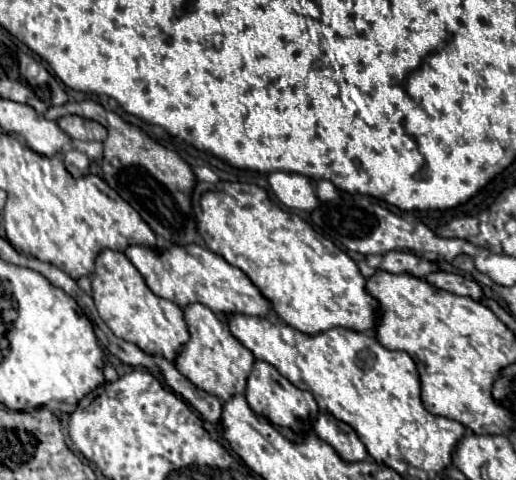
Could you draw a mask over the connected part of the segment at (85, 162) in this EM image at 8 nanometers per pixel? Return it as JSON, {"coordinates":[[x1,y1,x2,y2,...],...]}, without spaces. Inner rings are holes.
{"coordinates":[[67,151,63,155,63,161,73,177,83,177,89,173,89,157,81,151]]}

